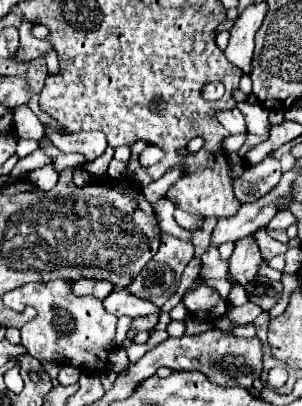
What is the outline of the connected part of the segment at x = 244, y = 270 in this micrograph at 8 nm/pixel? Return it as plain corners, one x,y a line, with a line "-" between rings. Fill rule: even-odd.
252,235
236,241
234,253
230,257
230,281
234,285
248,285
260,275
258,269
262,263
264,259

